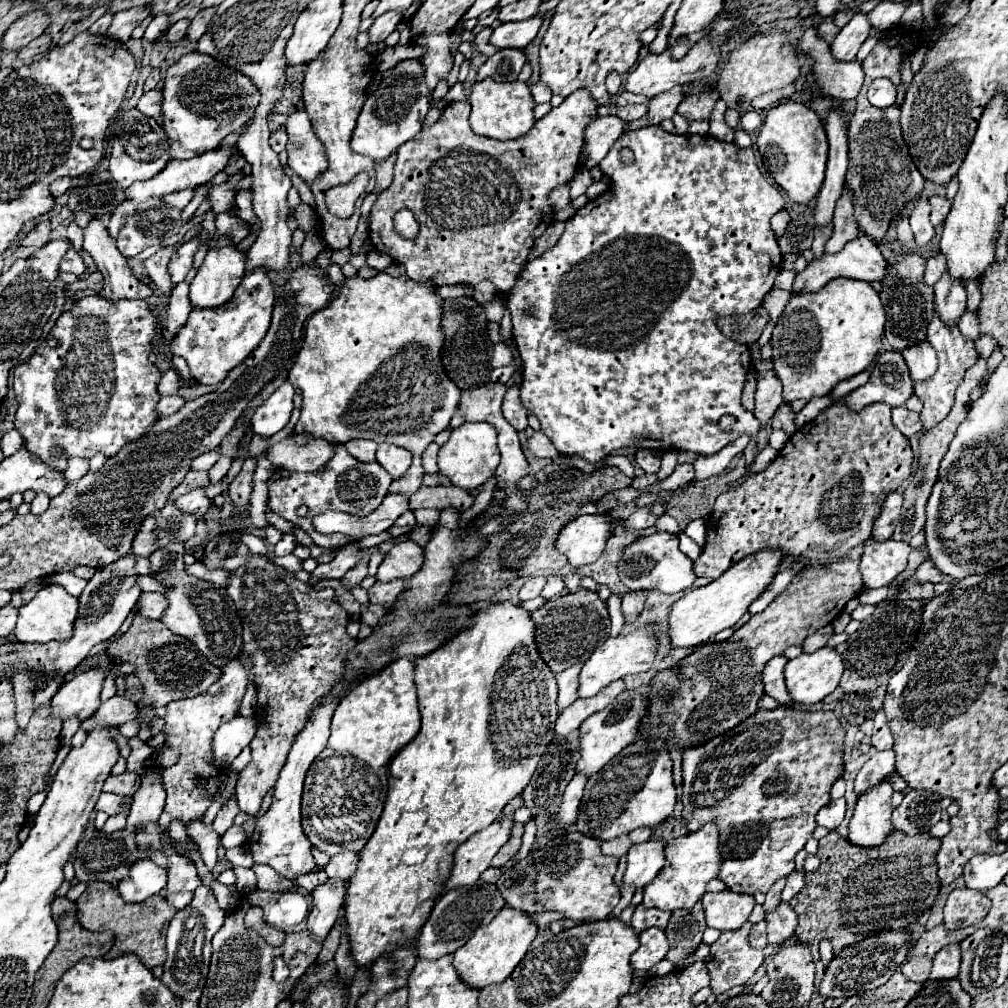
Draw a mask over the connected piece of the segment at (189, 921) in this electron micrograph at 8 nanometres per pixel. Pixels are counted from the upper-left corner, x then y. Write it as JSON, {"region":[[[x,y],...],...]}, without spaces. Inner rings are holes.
{"region":[[[198,886],[194,890],[194,900],[184,912],[176,912],[172,918],[168,932],[166,932],[166,962],[164,962],[164,974],[160,978],[162,984],[168,984],[172,988],[172,994],[178,998],[190,998],[190,996],[200,996],[206,978],[208,978],[208,964],[212,956],[212,938],[224,924],[224,912],[218,906],[214,894],[206,886]]]}

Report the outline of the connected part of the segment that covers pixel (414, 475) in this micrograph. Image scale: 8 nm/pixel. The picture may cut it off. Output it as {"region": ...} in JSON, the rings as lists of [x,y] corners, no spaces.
{"region":[[[416,456],[416,458],[412,460],[412,466],[408,468],[406,476],[400,478],[400,480],[394,480],[394,484],[390,486],[388,492],[390,492],[390,494],[404,494],[404,496],[414,494],[414,492],[420,488],[420,484],[422,484],[422,474],[424,474],[422,462],[420,462],[420,456]]]}

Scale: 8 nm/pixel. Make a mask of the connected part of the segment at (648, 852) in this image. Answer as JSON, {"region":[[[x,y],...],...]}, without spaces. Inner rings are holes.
{"region":[[[644,842],[638,846],[632,846],[628,852],[626,872],[622,882],[638,888],[644,888],[648,882],[656,878],[660,868],[664,866],[664,844],[660,842]]]}

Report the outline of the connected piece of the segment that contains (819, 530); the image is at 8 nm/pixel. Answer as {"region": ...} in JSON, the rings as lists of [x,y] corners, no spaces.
{"region":[[[840,398],[812,422],[796,430],[766,470],[750,474],[740,486],[722,492],[708,520],[706,544],[694,562],[696,576],[710,580],[720,578],[736,562],[768,548],[778,548],[786,562],[798,562],[802,570],[816,564],[826,566],[830,560],[846,556],[854,546],[864,544],[872,536],[872,524],[880,512],[880,504],[912,472],[910,444],[904,434],[894,428],[890,410],[888,404],[878,402],[854,412],[844,398]]]}

